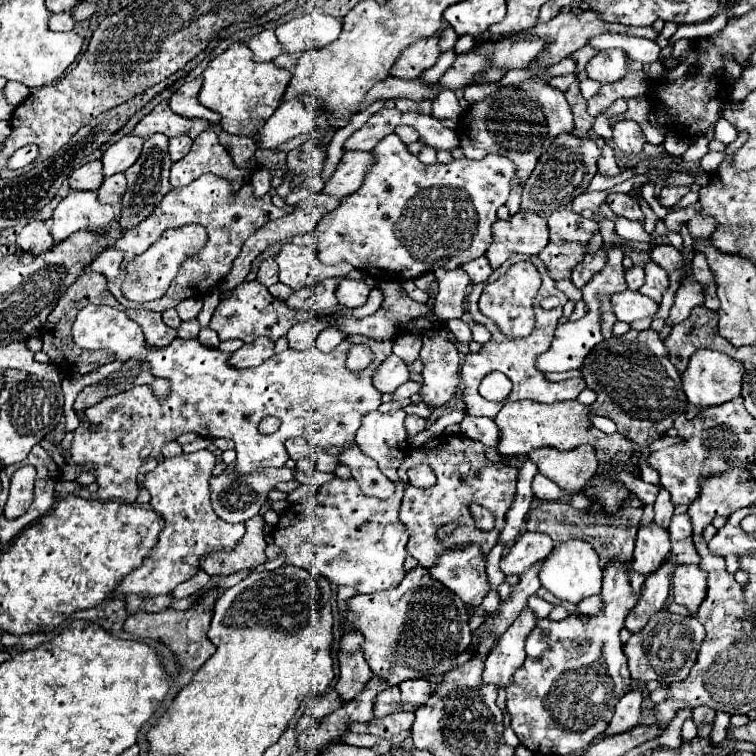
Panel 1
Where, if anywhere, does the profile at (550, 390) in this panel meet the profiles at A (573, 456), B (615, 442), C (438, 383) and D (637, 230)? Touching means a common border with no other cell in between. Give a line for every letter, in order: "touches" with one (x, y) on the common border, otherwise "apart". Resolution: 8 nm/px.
A: apart
B: touches (533, 401)
C: touches (459, 374)
D: apart

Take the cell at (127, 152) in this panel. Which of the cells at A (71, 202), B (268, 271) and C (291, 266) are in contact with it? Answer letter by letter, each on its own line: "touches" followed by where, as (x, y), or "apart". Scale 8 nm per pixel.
A: apart
B: apart
C: apart

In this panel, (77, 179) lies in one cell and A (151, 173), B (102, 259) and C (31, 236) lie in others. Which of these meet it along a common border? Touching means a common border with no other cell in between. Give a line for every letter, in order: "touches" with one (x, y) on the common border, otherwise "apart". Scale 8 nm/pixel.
A: apart
B: apart
C: apart

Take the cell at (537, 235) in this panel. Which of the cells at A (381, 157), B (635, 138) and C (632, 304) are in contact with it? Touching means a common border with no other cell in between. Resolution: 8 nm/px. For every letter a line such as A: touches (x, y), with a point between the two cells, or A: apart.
A: touches (492, 236)
B: apart
C: apart

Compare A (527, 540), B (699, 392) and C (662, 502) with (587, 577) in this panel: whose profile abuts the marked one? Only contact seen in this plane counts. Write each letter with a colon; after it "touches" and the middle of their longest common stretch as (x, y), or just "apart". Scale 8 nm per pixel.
A: touches (550, 552)
B: apart
C: apart

